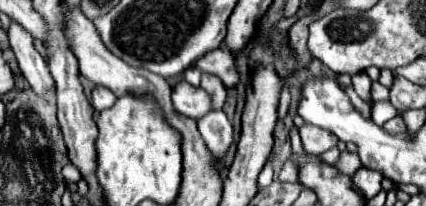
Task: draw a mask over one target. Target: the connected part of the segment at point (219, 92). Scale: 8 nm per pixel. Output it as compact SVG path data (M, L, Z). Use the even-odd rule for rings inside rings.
M202 76L200 86L210 94L212 110L222 110L224 100L226 100L226 88L220 84L220 80L214 76Z

